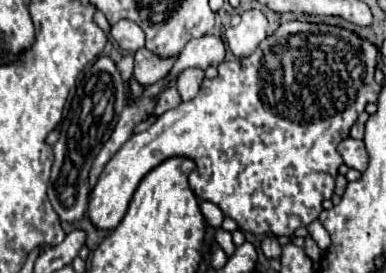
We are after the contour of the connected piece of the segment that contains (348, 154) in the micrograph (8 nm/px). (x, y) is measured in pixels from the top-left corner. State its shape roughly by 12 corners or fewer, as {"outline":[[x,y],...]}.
{"outline":[[353,137],[339,143],[347,167],[365,171],[369,155],[365,143]]}

